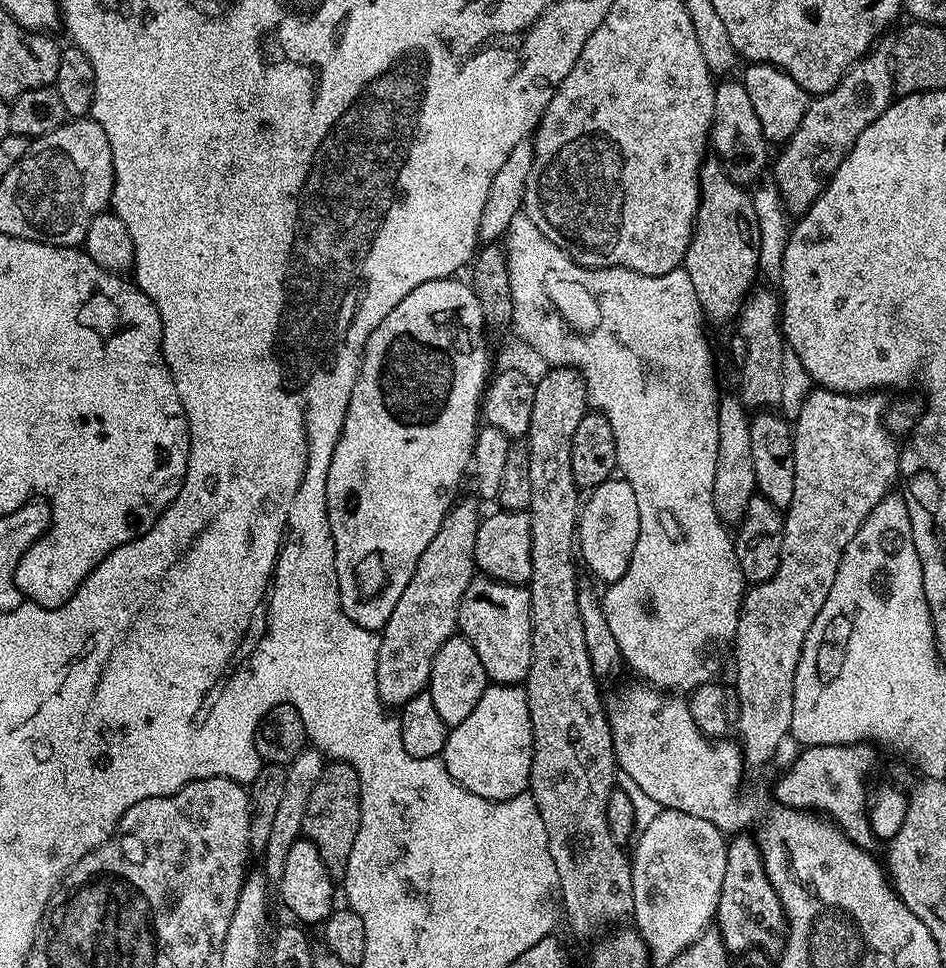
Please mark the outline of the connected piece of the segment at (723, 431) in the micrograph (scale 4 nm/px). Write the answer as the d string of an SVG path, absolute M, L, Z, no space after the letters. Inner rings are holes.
M723 395L718 412L718 453L714 470L714 508L720 519L727 524L739 523L744 516L750 498L756 492L754 460L750 447L751 419L749 411L737 395Z

